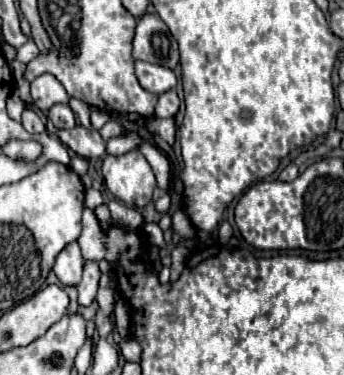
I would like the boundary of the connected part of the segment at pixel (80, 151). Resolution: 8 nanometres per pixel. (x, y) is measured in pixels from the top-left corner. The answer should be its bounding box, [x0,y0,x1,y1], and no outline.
[43,111,107,159]

